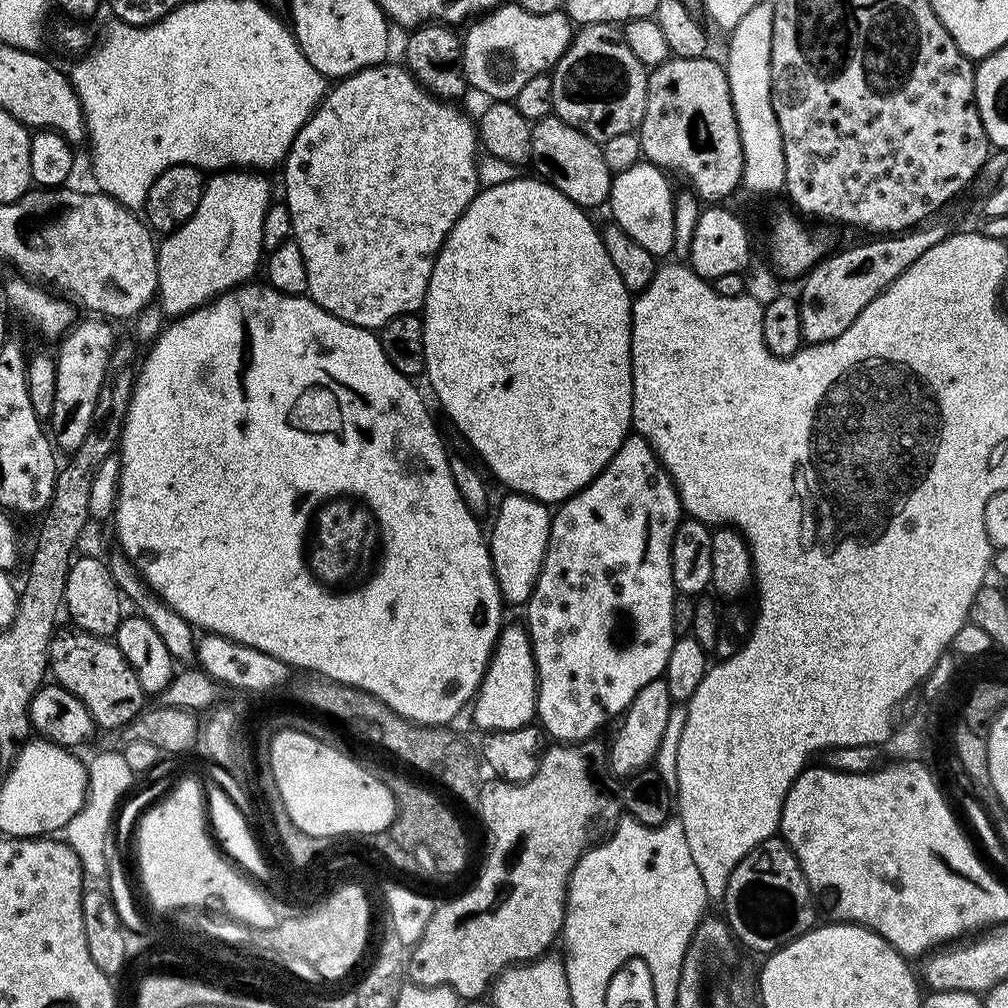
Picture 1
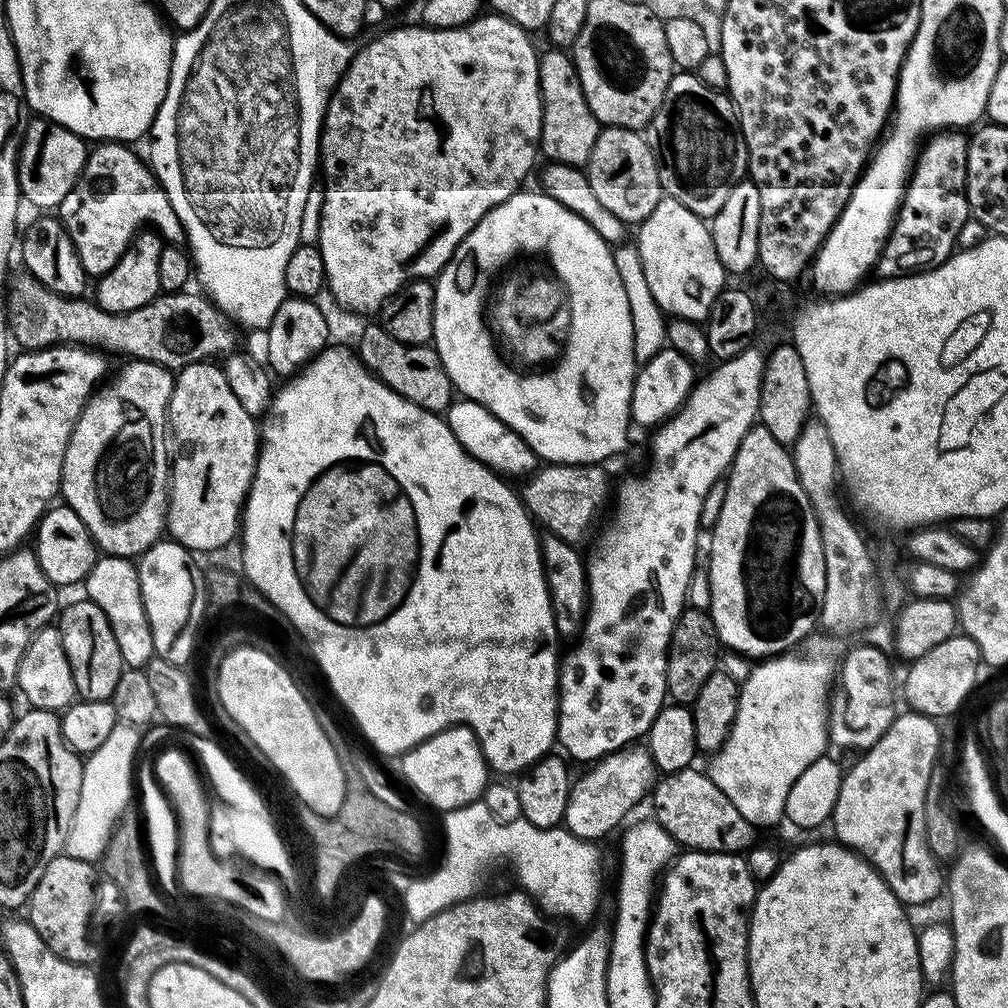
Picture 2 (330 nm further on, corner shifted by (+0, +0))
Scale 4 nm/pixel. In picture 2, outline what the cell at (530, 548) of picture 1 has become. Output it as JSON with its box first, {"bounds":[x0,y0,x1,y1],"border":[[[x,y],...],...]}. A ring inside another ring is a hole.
{"bounds":[446,398,538,478],"border":[[[463,398],[457,399],[448,407],[446,419],[454,438],[458,438],[460,445],[475,460],[482,461],[485,466],[501,477],[520,476],[519,478],[524,478],[536,471],[538,457],[530,450],[530,446],[526,446],[526,442],[517,432],[506,428],[497,416],[490,414],[490,410],[486,410],[478,402]]]}

